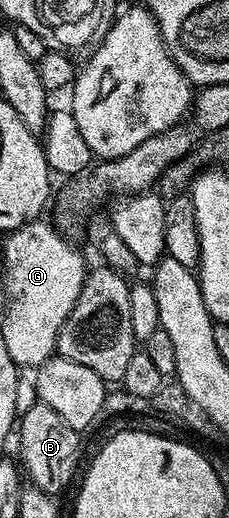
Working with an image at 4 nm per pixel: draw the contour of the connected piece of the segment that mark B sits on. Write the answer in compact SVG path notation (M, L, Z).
M34 402L23 416L21 413L17 436L22 443L22 464L30 475L29 483L42 492L58 494L74 476L74 463L78 460L79 433L72 426L68 426L68 422L64 422L64 418L60 418L60 414L52 410L52 406Z

